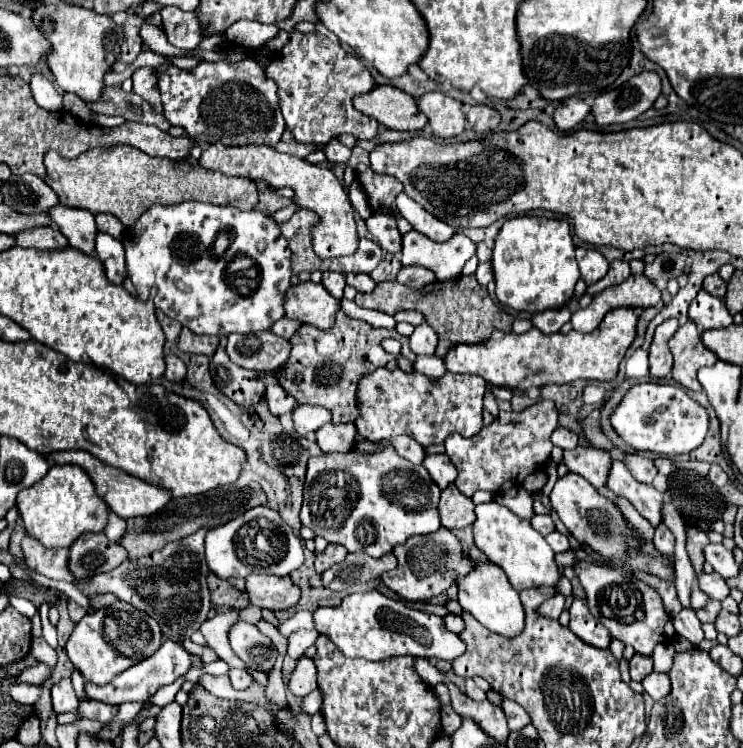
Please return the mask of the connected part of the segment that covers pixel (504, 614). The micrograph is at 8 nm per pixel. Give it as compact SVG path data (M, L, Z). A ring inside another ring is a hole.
M472 560L474 570L470 570L462 580L458 580L458 602L464 610L468 610L480 624L484 624L490 632L502 634L506 638L514 638L524 628L524 608L520 604L518 592L506 580L506 574L490 562Z

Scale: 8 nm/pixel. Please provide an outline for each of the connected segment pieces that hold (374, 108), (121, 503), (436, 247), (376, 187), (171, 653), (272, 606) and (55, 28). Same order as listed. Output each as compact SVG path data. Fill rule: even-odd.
M376 86L366 94L354 96L354 108L362 114L378 120L390 130L422 130L428 118L418 112L416 100L394 88L394 86Z
M60 450L60 452L52 452L46 456L50 462L54 464L76 464L80 466L82 470L86 470L86 474L92 478L94 486L96 486L96 492L100 494L100 498L108 504L108 508L112 512L116 512L120 518L134 518L134 516L150 516L154 514L156 510L160 510L162 506L168 504L170 500L170 492L158 488L158 486L152 486L152 484L146 484L144 480L136 480L134 476L118 470L118 468L112 468L104 462L100 462L98 458L90 456L90 452L82 452L82 450Z
M412 230L402 236L402 264L420 264L436 274L436 280L454 280L462 274L464 264L474 256L476 244L456 232L446 242L432 242L424 234Z
M358 164L356 166L356 178L364 186L364 190L368 194L368 200L370 200L370 206L376 214L398 216L398 212L394 208L394 200L402 192L402 184L394 176L376 174L376 172L372 172L370 166Z
M166 640L154 656L150 656L150 658L142 660L142 664L134 664L134 668L128 668L126 672L114 676L114 680L110 680L108 684L98 686L98 684L86 682L86 686L84 686L84 700L100 700L100 702L106 702L106 704L142 702L146 698L150 698L160 686L172 684L176 678L184 676L190 668L192 668L190 654L184 650L184 646L178 644L178 642Z
M250 574L246 578L246 592L250 604L268 610L284 610L300 600L300 590L298 586L292 584L288 576L280 578L280 576Z
M39 5L34 8L32 22L52 44L52 52L46 58L46 64L54 76L54 82L64 92L74 92L86 102L98 100L102 92L102 76L120 54L122 28L110 18L96 14L94 10L77 5Z

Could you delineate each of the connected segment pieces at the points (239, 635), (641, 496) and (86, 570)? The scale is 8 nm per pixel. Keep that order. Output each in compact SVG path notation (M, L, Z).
M238 622L230 630L230 646L234 654L250 668L270 674L274 670L278 652L272 646L272 640L258 632L254 624Z
M614 460L610 466L606 486L618 496L632 502L632 506L652 522L652 526L660 524L660 508L662 508L662 492L658 492L652 484L642 484L630 476L624 462Z
M82 534L70 546L68 568L74 578L90 578L114 570L126 560L126 550L100 534Z

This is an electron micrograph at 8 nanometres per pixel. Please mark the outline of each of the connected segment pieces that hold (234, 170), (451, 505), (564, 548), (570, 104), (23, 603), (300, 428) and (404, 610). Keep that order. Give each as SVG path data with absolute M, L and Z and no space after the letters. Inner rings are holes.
M222 142L210 144L202 156L200 166L206 170L216 170L226 176L246 176L260 178L274 188L292 188L296 192L294 202L302 208L310 208L322 216L322 224L314 228L314 252L320 258L348 256L358 248L358 232L354 222L354 208L334 172L322 164L310 164L298 156L276 152L270 146L224 146Z
M450 484L446 490L442 490L440 502L438 502L438 512L440 512L442 526L448 530L466 528L476 520L472 500L462 496L454 484Z
M558 530L550 532L550 534L546 536L546 542L550 544L550 548L552 548L554 552L570 552L570 550L572 550L572 546L570 546L570 540L568 540L568 536L560 534Z
M568 98L556 108L554 122L560 130L568 132L568 130L574 130L578 124L582 124L588 114L590 114L590 106L584 100Z
M8 592L8 602L10 602L10 606L14 606L18 612L22 612L28 618L32 618L36 614L36 608L28 598L22 598L22 596L16 596L14 592Z
M296 406L294 412L294 426L298 434L306 434L310 430L318 430L322 424L330 422L330 412L322 406Z
M378 590L350 594L336 608L318 608L314 612L314 628L346 658L388 660L394 656L412 656L452 662L466 650L458 634L446 630L440 616L412 610L406 604L380 594Z

